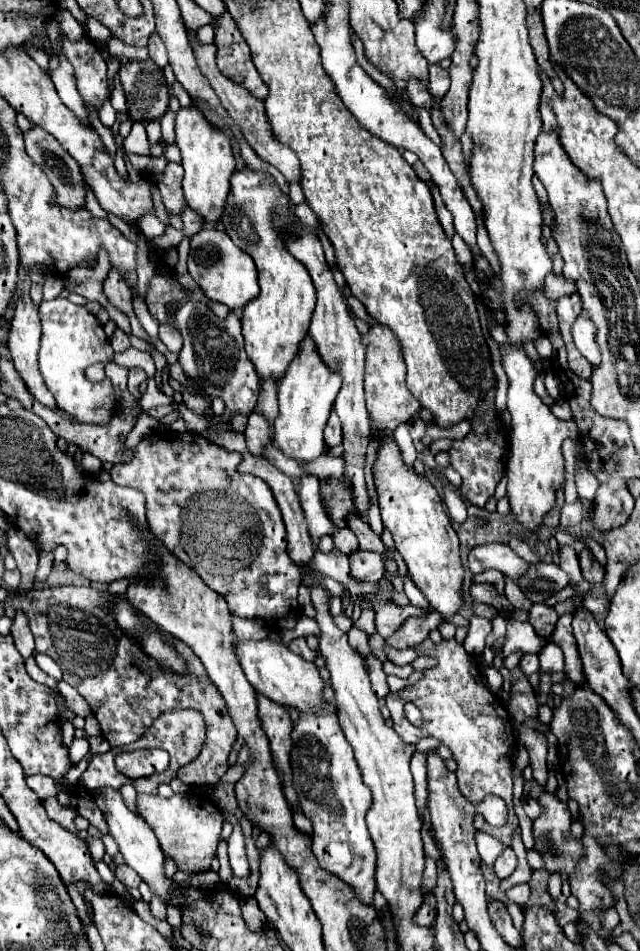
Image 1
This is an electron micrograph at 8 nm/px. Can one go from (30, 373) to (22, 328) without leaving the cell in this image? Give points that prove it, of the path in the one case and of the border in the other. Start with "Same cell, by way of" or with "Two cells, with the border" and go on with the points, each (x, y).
Same cell, by way of (30, 366)

